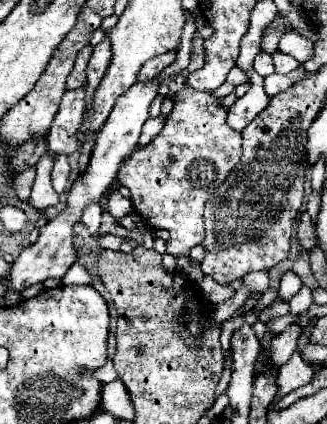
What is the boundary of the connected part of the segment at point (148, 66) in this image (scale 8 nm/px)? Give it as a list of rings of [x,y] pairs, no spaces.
[[[163,54],[163,56],[157,56],[157,58],[151,58],[143,64],[143,68],[137,72],[137,80],[139,82],[149,82],[153,80],[163,68],[167,68],[171,62],[175,60],[175,54]]]

